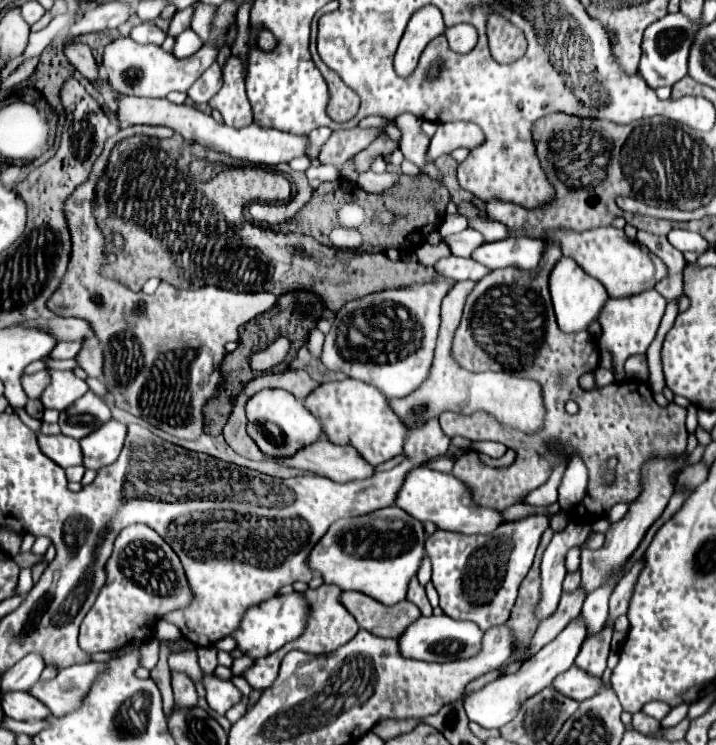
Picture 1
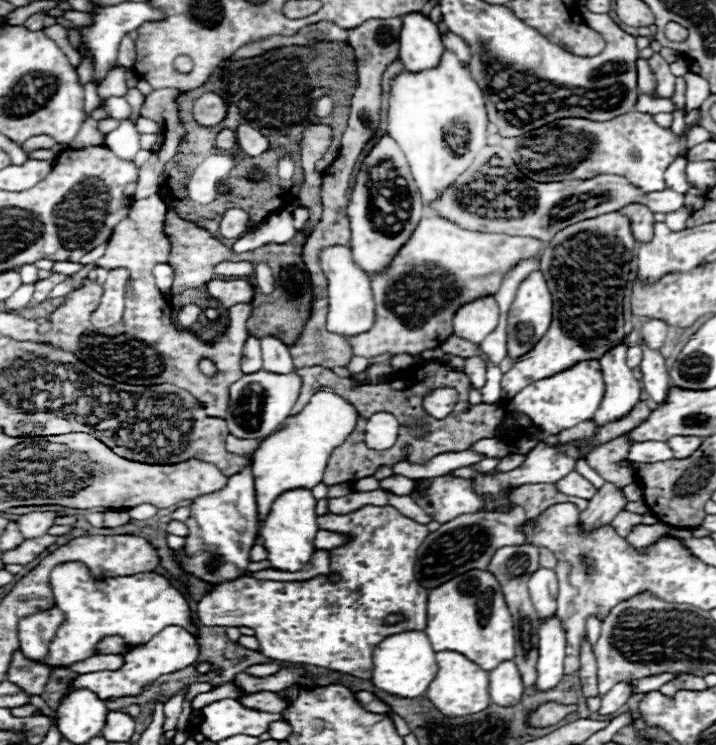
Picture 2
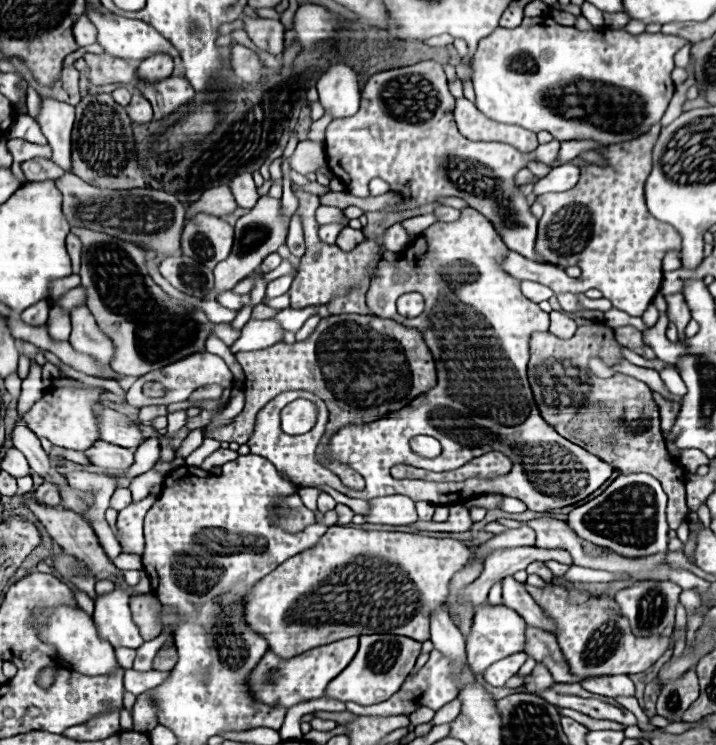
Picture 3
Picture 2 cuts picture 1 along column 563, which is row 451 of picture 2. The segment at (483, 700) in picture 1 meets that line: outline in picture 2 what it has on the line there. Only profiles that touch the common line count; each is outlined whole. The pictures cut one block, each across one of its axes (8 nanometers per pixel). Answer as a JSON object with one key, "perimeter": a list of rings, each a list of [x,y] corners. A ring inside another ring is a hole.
{"perimeter":[[[636,442],[630,450],[630,456],[628,460],[632,462],[664,462],[664,460],[672,460],[672,450],[666,442]]]}

